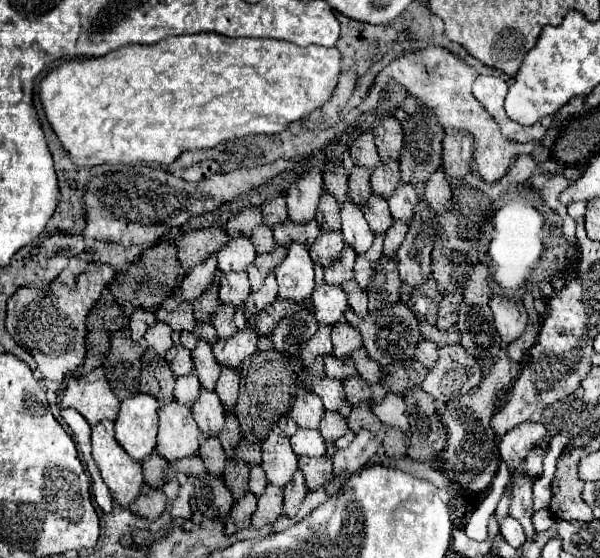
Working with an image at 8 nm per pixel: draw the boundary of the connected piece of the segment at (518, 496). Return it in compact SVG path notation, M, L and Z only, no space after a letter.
M524 463L514 471L516 473L516 479L518 479L518 485L516 489L512 491L512 507L510 507L510 515L514 519L520 521L520 525L524 527L524 533L530 541L536 539L536 529L534 529L534 523L532 523L532 479L524 479L520 473L524 471Z

